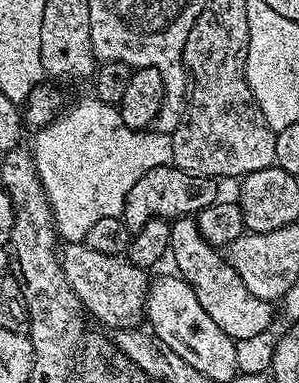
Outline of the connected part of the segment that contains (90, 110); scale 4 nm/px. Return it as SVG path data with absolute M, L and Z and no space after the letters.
M94 96L79 101L69 110L67 108L50 124L38 129L34 135L31 153L45 195L52 206L58 237L65 242L82 242L86 238L88 229L96 221L120 217L125 210L127 193L131 192L136 181L153 168L170 165L174 156L172 135L158 130L129 129L123 124L122 114L116 105L105 103Z

